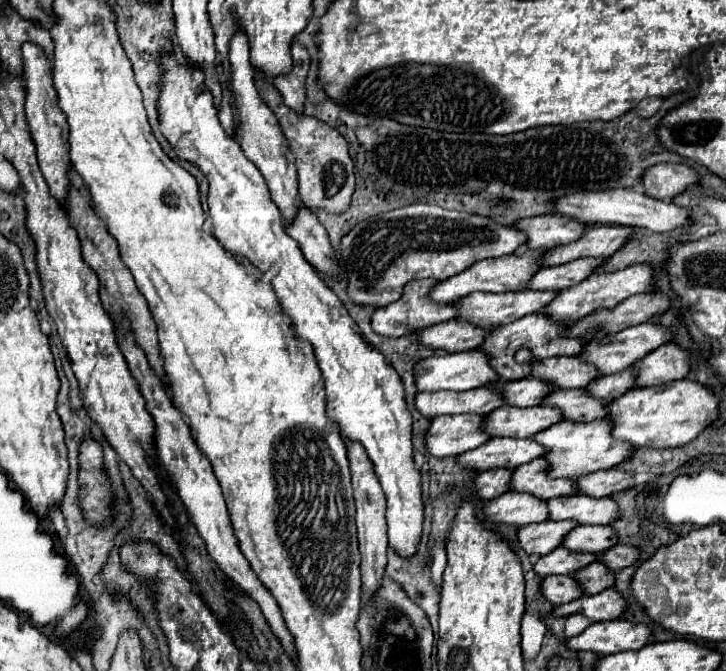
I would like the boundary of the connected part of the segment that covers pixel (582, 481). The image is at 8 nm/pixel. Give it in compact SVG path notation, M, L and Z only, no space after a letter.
M619 469L587 473L583 477L577 477L575 483L577 483L577 493L589 495L589 497L607 497L611 493L617 493L635 485L631 475Z

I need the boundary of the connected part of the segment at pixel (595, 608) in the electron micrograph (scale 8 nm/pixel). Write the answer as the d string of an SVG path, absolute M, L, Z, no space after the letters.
M605 589L597 595L583 595L571 603L553 609L555 617L569 617L573 613L585 615L589 621L617 619L625 609L625 599L615 589Z

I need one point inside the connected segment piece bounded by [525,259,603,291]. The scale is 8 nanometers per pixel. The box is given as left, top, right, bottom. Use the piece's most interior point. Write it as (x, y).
(549, 278)

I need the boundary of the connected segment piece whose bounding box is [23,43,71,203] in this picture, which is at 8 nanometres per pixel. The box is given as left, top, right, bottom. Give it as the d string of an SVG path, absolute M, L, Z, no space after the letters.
M23 45L23 77L27 87L27 101L25 101L25 113L29 121L29 131L33 135L33 141L37 145L37 159L39 167L49 183L51 193L63 203L69 189L67 169L69 169L69 145L67 145L67 121L57 107L57 97L51 81L51 61L47 59L47 53L41 45Z

